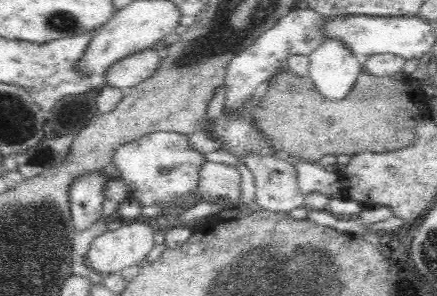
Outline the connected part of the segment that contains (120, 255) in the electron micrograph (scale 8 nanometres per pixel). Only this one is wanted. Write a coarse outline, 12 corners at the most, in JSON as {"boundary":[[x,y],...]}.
{"boundary":[[143,219],[106,230],[87,265],[104,276],[144,260],[155,245]]}

